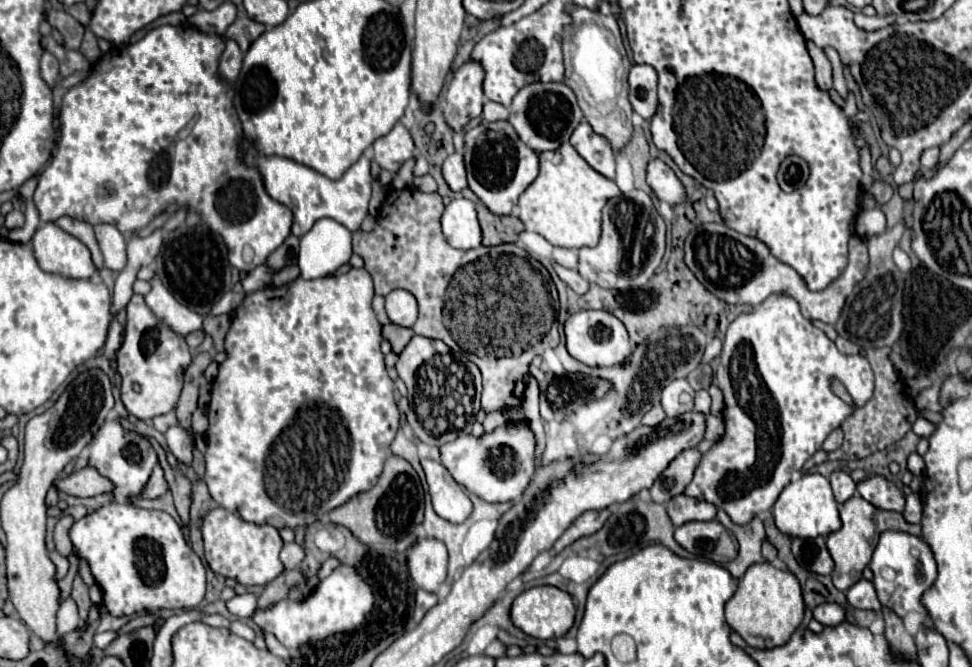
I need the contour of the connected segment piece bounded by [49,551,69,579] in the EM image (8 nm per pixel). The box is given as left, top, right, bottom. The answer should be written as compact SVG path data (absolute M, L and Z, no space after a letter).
M57 551L49 553L49 557L51 557L51 561L57 565L57 579L63 579L63 577L67 575L67 571L69 571L69 559L63 557L63 555L59 555Z

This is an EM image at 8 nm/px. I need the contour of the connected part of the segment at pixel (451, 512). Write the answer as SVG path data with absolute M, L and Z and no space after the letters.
M431 459L421 461L429 483L433 509L439 517L451 523L463 523L473 513L473 503L465 489L447 473L447 469Z

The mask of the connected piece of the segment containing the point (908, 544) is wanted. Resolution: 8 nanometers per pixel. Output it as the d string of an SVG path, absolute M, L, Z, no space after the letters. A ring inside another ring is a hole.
M883 531L869 567L875 575L873 585L877 589L881 605L893 609L899 617L905 617L907 613L927 615L927 609L925 609L921 597L937 579L937 563L935 563L935 557L933 557L929 545L921 537L909 535L903 531ZM887 569L891 569L895 573L893 579L883 577L883 571L887 571Z

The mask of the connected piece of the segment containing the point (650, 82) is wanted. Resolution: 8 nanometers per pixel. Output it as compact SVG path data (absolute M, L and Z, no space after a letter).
M633 65L629 73L629 103L643 119L657 111L657 73L649 65Z

